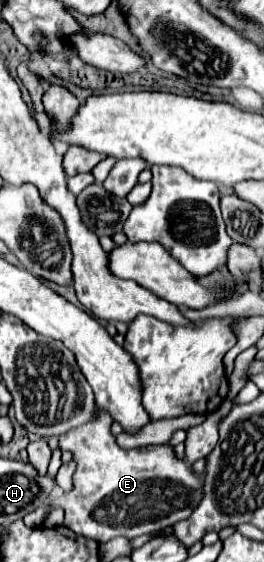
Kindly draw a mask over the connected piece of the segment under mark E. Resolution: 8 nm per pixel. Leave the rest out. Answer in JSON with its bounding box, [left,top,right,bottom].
[23,408,203,542]

